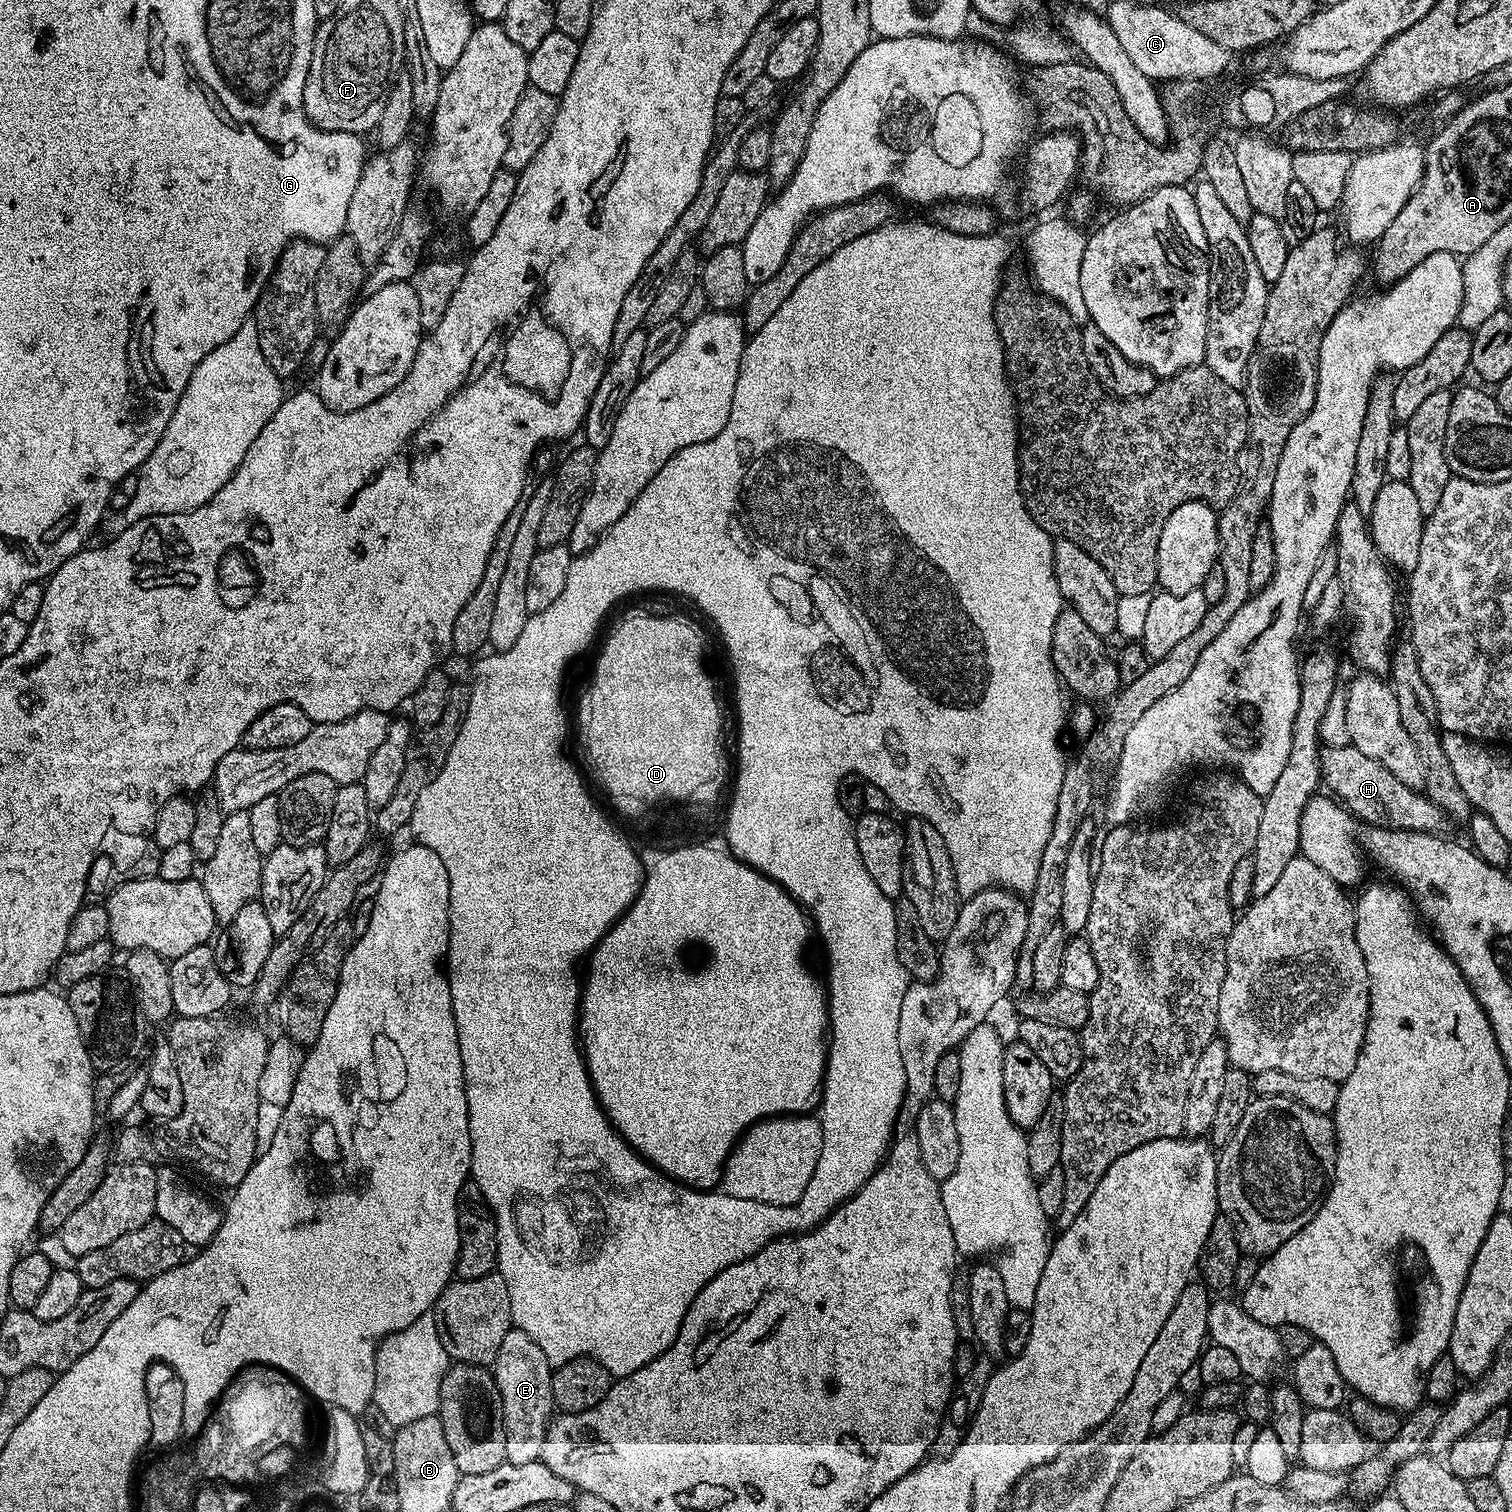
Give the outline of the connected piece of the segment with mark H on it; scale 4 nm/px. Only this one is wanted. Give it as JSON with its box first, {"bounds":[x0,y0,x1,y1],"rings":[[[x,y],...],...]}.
{"bounds":[1320,744,1446,833],"rings":[[[1351,744],[1337,748],[1325,747],[1320,754],[1320,779],[1323,787],[1343,804],[1357,820],[1374,828],[1397,828],[1409,832],[1439,833],[1446,824],[1444,811],[1434,804],[1423,791],[1406,786],[1394,778],[1382,762],[1366,758],[1362,750]]]}

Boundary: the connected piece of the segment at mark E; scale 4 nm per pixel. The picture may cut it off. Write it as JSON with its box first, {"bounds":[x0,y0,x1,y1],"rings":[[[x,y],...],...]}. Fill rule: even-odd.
{"bounds":[490,1326,554,1464],"rings":[[[513,1326],[506,1334],[506,1338],[502,1338],[502,1346],[498,1346],[498,1354],[494,1358],[492,1365],[490,1365],[490,1371],[493,1378],[496,1379],[498,1394],[502,1398],[507,1463],[521,1464],[522,1462],[534,1462],[540,1459],[542,1442],[546,1438],[546,1430],[548,1429],[548,1421],[554,1415],[552,1402],[553,1365],[548,1363],[546,1354],[542,1354],[538,1342],[534,1342],[534,1338],[530,1338],[530,1334],[526,1334],[520,1328]]]}

